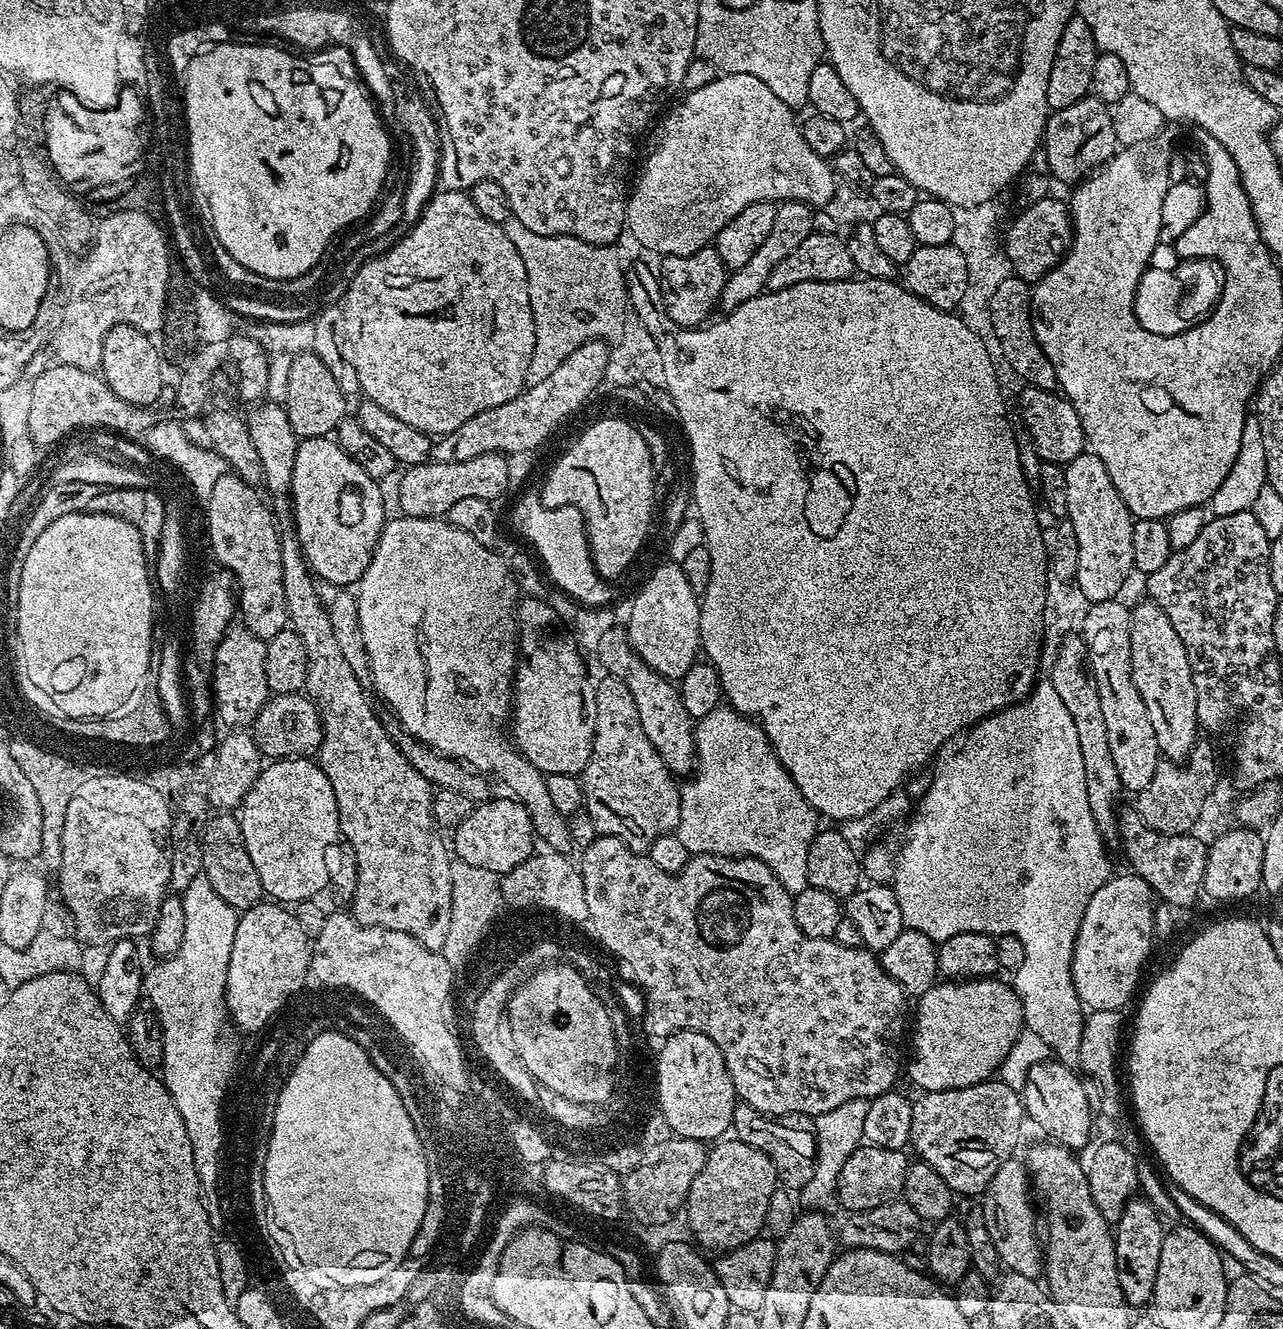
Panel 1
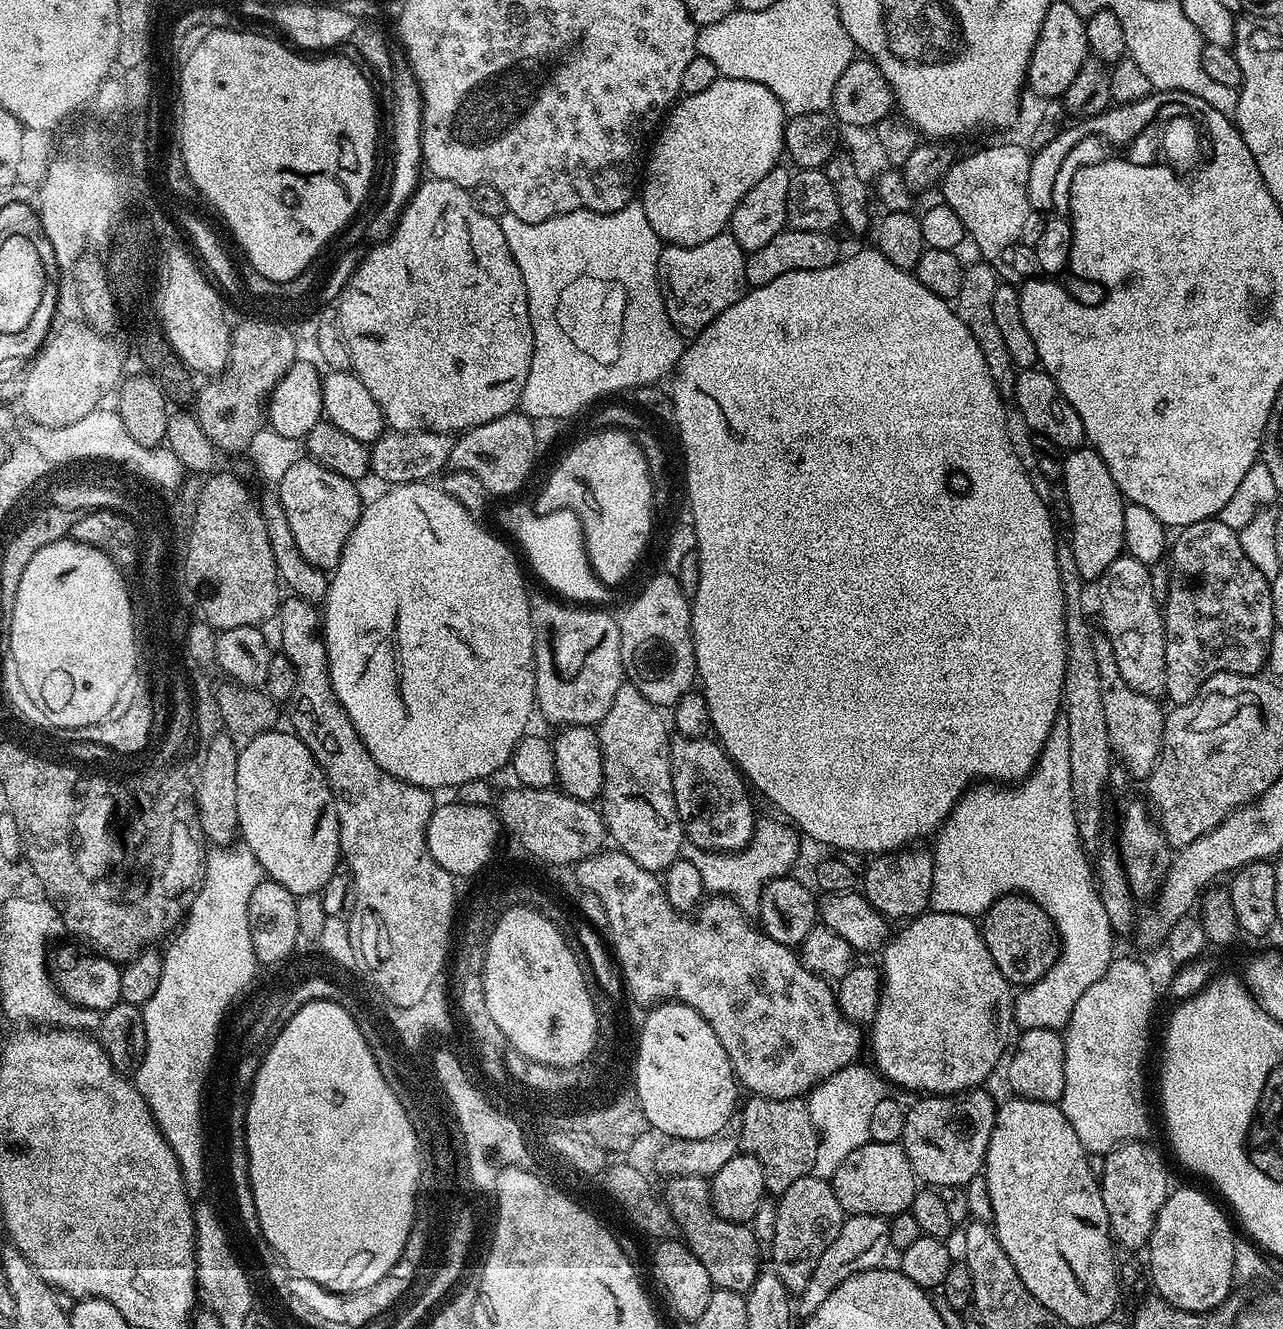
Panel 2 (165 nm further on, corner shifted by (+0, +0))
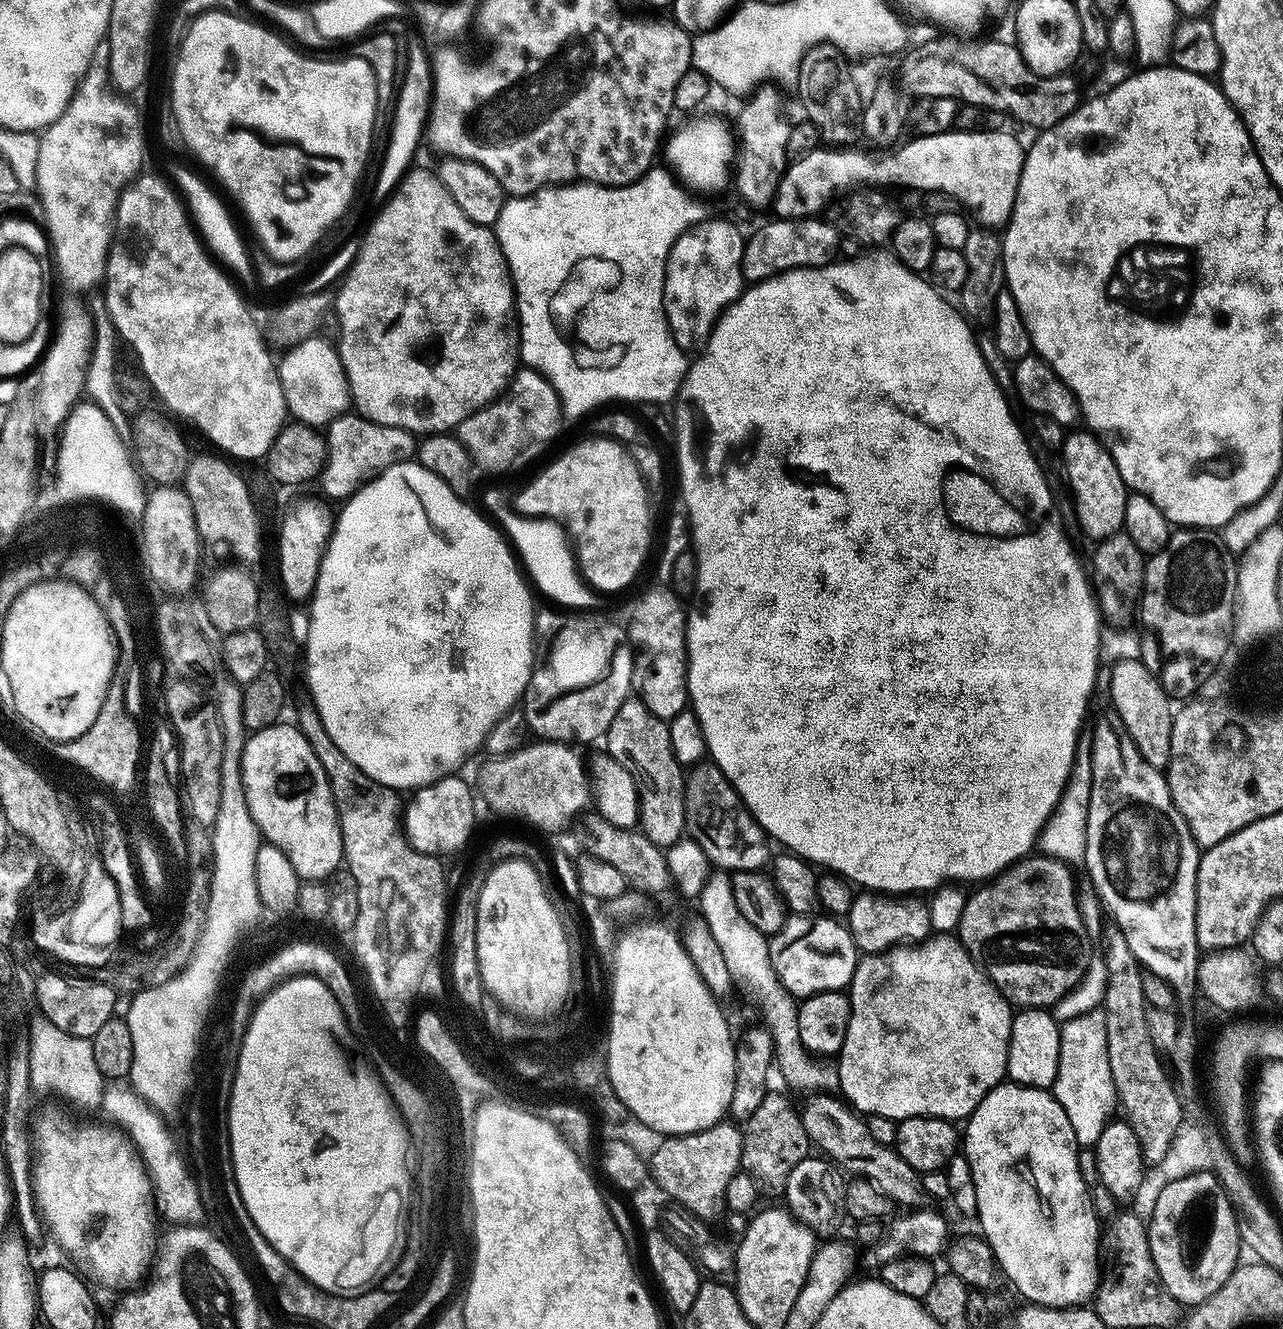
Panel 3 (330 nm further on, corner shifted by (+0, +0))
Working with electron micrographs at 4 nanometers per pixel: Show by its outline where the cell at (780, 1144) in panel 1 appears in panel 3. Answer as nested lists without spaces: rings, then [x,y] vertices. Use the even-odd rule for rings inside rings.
[[[768,1090],[758,1108],[743,1121],[742,1131],[741,1169],[754,1178],[761,1197],[783,1197],[784,1183],[790,1178],[794,1166],[810,1155],[810,1141],[801,1109],[796,1109],[782,1093]]]

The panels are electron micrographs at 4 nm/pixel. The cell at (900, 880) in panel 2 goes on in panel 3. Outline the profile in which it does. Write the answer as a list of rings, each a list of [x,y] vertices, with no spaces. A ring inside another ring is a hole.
[[[871,890],[852,897],[852,908],[846,917],[846,927],[861,953],[884,952],[905,942],[928,939],[933,931],[932,909],[923,899],[912,894],[885,894]]]

